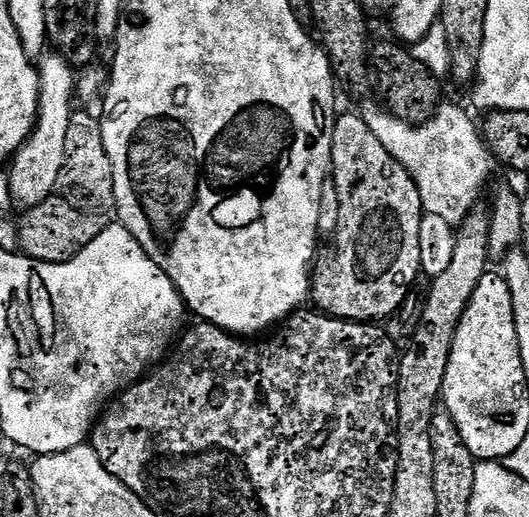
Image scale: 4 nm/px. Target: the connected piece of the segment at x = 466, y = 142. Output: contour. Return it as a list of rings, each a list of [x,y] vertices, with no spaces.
[[[442,102],[436,114],[426,123],[416,125],[403,121],[388,110],[369,107],[363,111],[365,124],[379,137],[383,149],[391,153],[407,169],[415,181],[424,214],[443,217],[452,225],[460,225],[478,206],[477,198],[485,182],[493,175],[495,160],[489,152],[478,124],[461,107]]]

